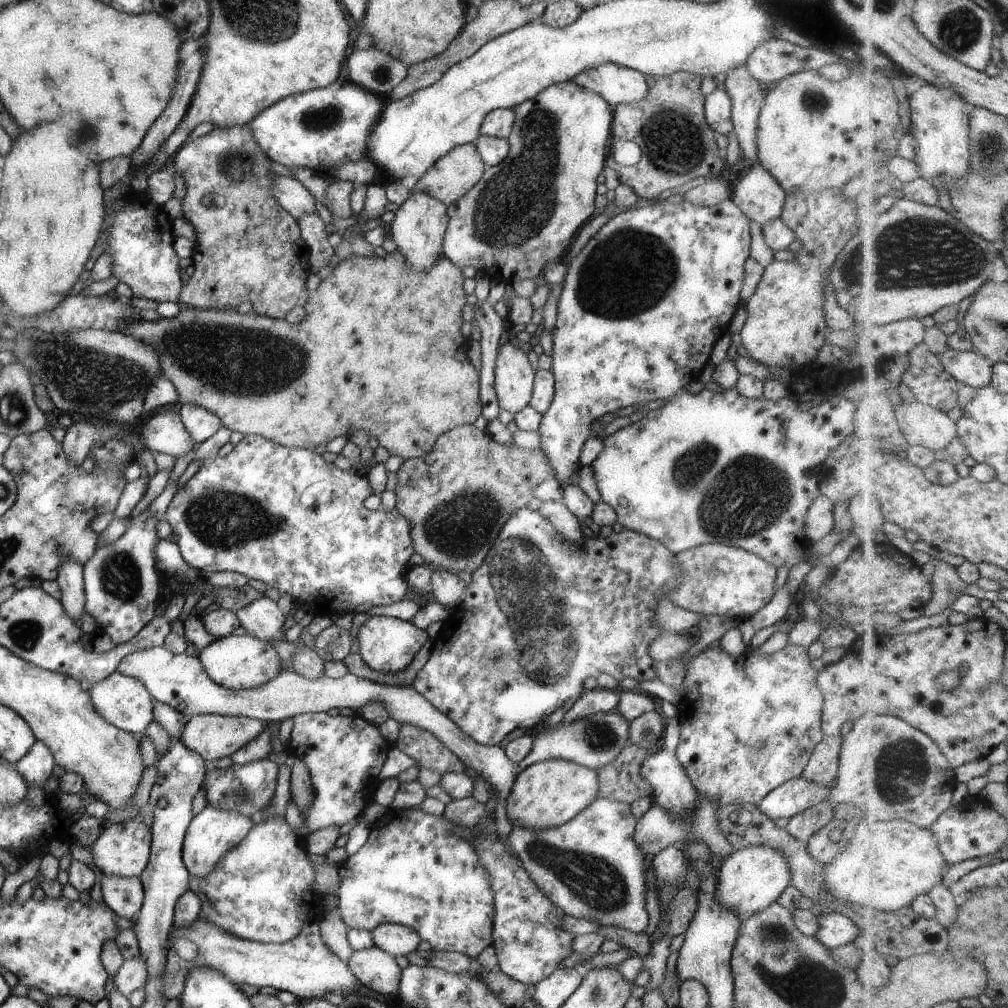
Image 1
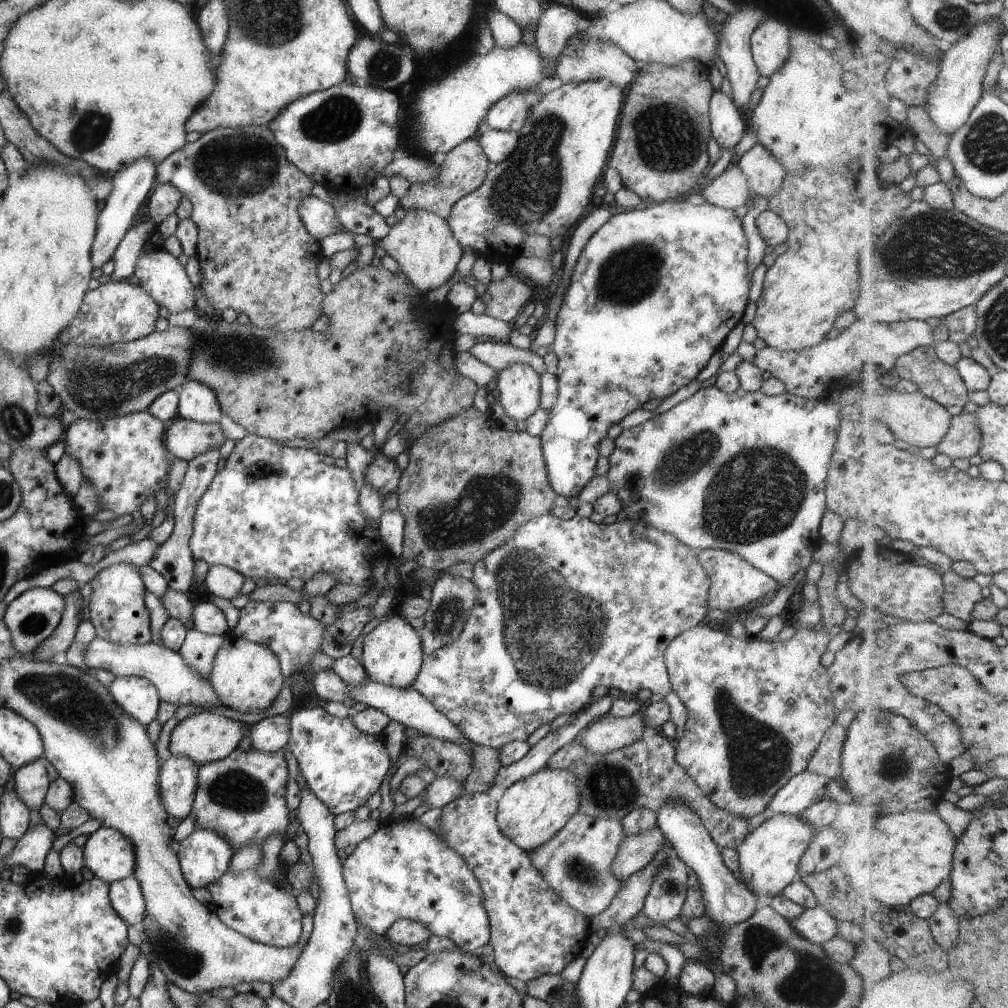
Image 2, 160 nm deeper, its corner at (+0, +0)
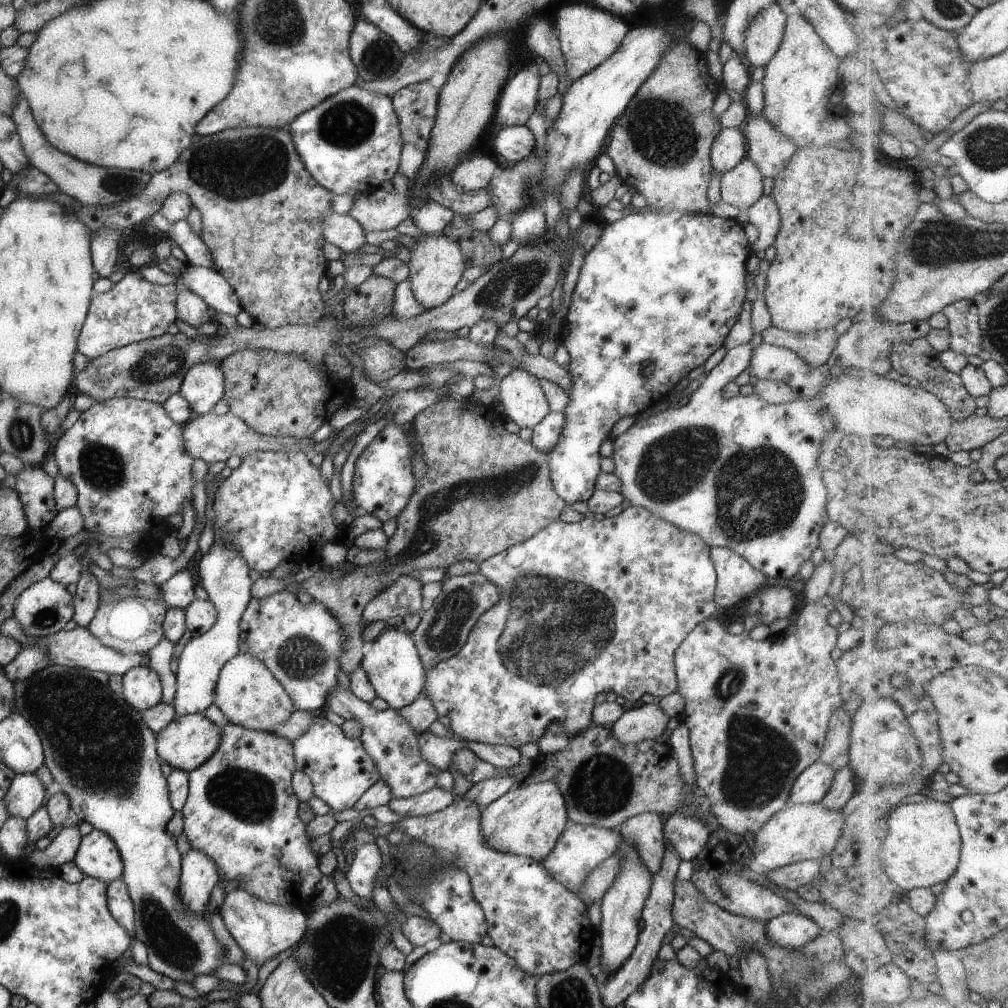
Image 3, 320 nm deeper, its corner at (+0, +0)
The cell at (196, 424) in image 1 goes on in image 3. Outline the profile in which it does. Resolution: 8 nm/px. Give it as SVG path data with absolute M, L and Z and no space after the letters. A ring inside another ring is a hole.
M204 360L193 364L182 378L178 393L187 401L193 416L207 413L215 402L223 397L224 376L221 367L216 362L219 361Z

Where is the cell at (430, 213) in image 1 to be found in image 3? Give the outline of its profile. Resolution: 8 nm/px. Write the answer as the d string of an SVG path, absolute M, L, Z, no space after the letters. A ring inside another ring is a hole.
M422 233L421 240L414 239L414 248L410 252L410 262L408 266L408 281L415 297L415 300L424 310L443 304L451 298L457 280L463 274L464 260L459 245L450 237L443 235L429 235Z

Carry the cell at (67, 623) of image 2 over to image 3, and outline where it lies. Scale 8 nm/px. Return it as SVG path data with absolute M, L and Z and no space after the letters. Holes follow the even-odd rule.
M22 647L19 654L8 662L2 671L8 680L13 684L34 675L48 665L46 655L37 647Z

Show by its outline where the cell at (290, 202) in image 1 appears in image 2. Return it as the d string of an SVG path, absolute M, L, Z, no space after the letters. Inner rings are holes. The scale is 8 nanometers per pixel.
M304 196L298 204L297 212L308 233L318 241L329 234L344 230L335 214L334 206L321 199Z

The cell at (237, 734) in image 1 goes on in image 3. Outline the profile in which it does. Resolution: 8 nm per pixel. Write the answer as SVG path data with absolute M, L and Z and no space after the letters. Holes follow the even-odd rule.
M202 713L175 715L167 726L154 733L156 753L161 763L166 762L173 769L181 769L190 773L202 762L205 762L216 751L220 741L221 727L210 722Z

